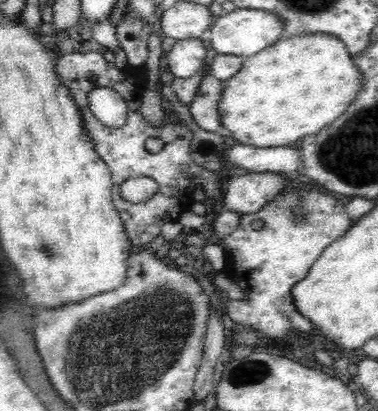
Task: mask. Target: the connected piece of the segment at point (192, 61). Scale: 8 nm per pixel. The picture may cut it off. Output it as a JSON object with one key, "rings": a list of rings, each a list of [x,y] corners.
{"rings":[[[200,37],[176,41],[166,54],[167,68],[176,78],[190,78],[204,66],[206,46]]]}

